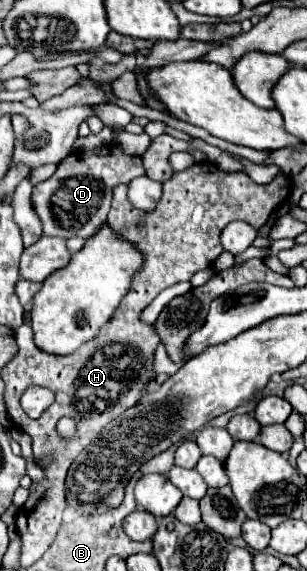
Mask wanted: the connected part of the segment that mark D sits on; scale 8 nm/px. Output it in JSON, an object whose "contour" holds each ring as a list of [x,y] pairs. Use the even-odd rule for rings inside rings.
{"contour":[[[116,143],[92,151],[72,151],[64,161],[58,163],[56,173],[50,179],[38,183],[32,189],[34,211],[42,221],[44,235],[62,239],[88,239],[106,221],[112,189],[120,183],[130,183],[132,179],[142,175],[146,175],[142,157],[126,155]]]}

